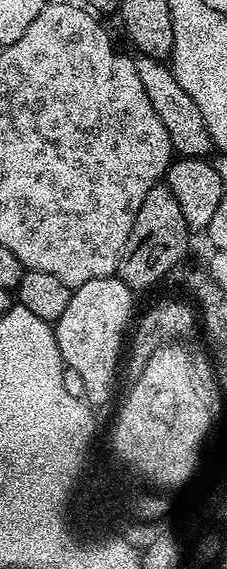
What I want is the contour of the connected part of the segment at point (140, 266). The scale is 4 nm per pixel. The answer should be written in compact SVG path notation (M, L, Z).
M167 183L155 184L150 194L146 194L142 206L138 206L138 218L134 218L130 238L126 238L126 246L122 246L116 276L136 294L140 294L143 288L154 287L185 259L183 256L188 248L188 235L190 229L186 218L182 218L182 206L178 206L178 198L174 198Z

